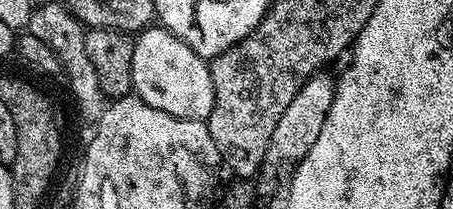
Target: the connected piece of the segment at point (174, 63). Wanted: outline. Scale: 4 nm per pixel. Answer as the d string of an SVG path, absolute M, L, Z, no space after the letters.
M148 26L134 37L131 92L153 110L165 110L177 118L207 121L213 110L211 65L181 38L162 26Z

